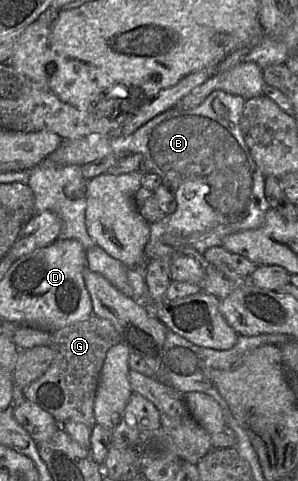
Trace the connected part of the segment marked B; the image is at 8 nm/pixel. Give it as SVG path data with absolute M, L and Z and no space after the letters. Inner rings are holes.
M216 90L209 94L198 106L191 109L183 110L171 108L154 117L152 120L150 120L145 125L141 126L135 132L128 136L105 137L99 136L97 134L92 134L83 138L62 140L60 146L39 165L82 166L94 162L96 160L111 156L113 154L140 153L143 156L143 162L141 164L140 172L158 174L162 179L162 185L168 188L175 195L175 199L177 202L177 208L174 213L168 215L166 214L166 216L159 222L150 224L150 239L148 242L161 242L163 244L172 246L173 248L191 246L203 255L207 249L214 246L221 246L224 238L230 234L260 227L265 220L266 212L270 209L270 205L265 197L265 176L257 167L250 153L250 150L244 140L240 127L240 119L245 103L246 100L241 96L233 95L222 90Z

